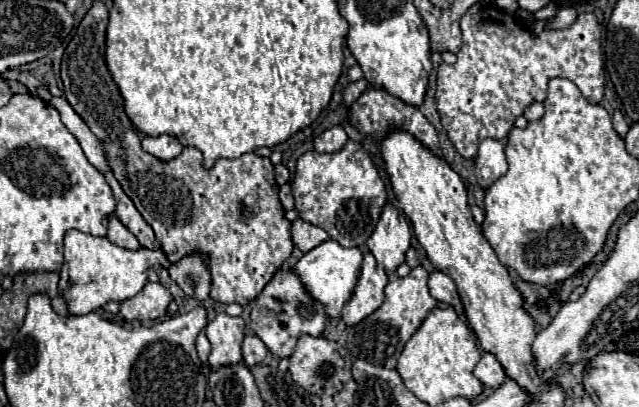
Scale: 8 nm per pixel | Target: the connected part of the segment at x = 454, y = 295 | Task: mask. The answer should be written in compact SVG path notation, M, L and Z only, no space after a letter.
M433 271L429 277L429 291L437 301L443 301L443 303L447 301L447 305L451 305L457 311L457 315L463 317L463 303L451 277L447 277L441 271Z

